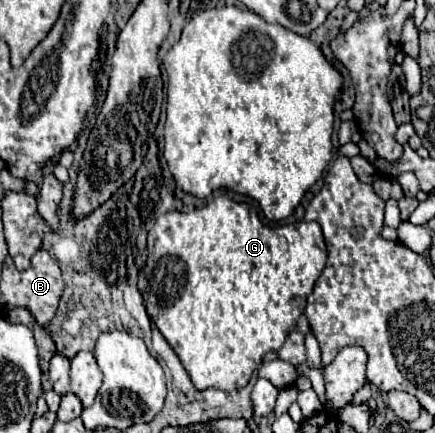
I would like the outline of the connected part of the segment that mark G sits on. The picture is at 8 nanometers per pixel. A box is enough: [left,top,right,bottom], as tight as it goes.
[139,194,327,392]

